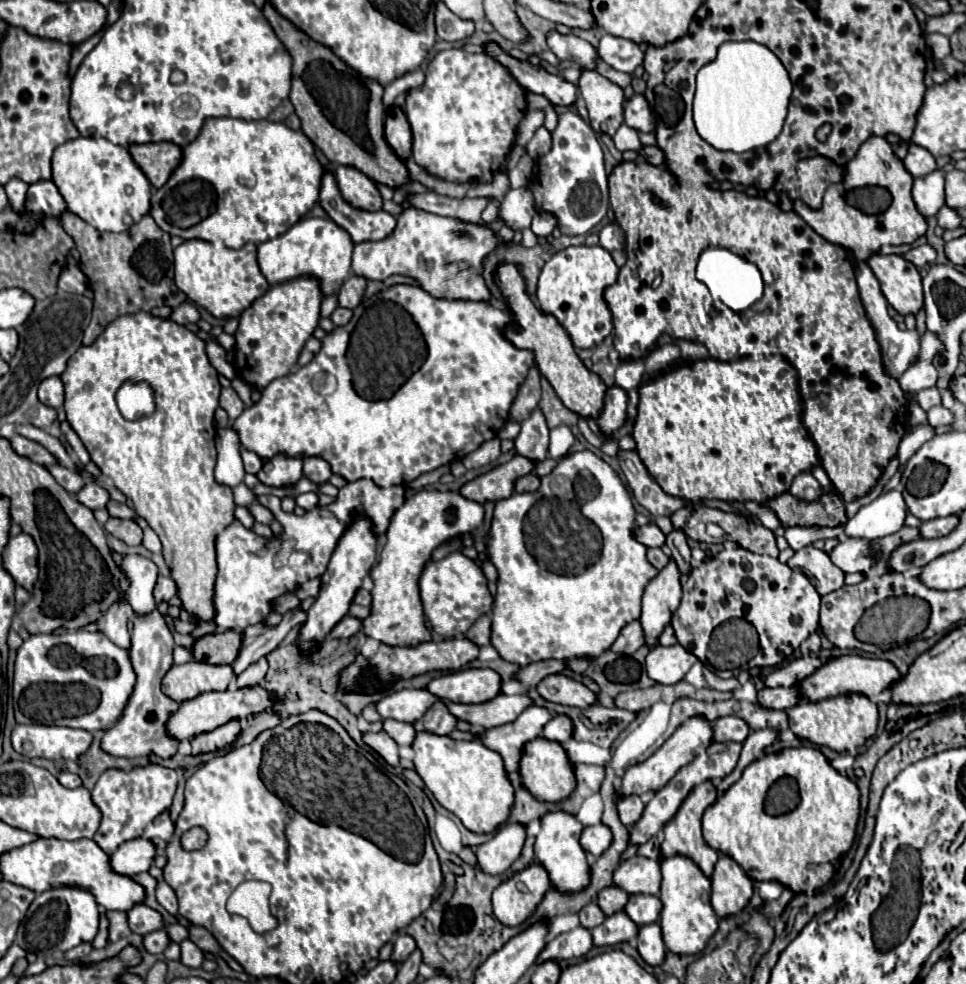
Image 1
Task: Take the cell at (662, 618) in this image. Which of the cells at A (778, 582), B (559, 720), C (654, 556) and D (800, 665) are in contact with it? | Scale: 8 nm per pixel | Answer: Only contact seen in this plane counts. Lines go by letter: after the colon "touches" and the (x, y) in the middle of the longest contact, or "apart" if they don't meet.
A: touches (678, 605)
B: apart
C: touches (665, 565)
D: apart

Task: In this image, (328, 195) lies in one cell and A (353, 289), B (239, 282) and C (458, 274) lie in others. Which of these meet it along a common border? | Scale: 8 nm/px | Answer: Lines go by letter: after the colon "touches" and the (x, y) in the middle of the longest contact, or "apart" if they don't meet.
A: apart
B: apart
C: touches (381, 238)

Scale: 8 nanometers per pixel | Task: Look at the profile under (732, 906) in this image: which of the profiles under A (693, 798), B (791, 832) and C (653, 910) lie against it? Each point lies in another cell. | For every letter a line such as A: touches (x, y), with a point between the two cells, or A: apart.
A: touches (714, 866)
B: touches (738, 864)
C: apart

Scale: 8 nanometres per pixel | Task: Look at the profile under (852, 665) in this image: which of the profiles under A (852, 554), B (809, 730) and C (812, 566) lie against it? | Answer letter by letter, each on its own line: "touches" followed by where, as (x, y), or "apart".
A: apart
B: touches (837, 695)
C: apart

